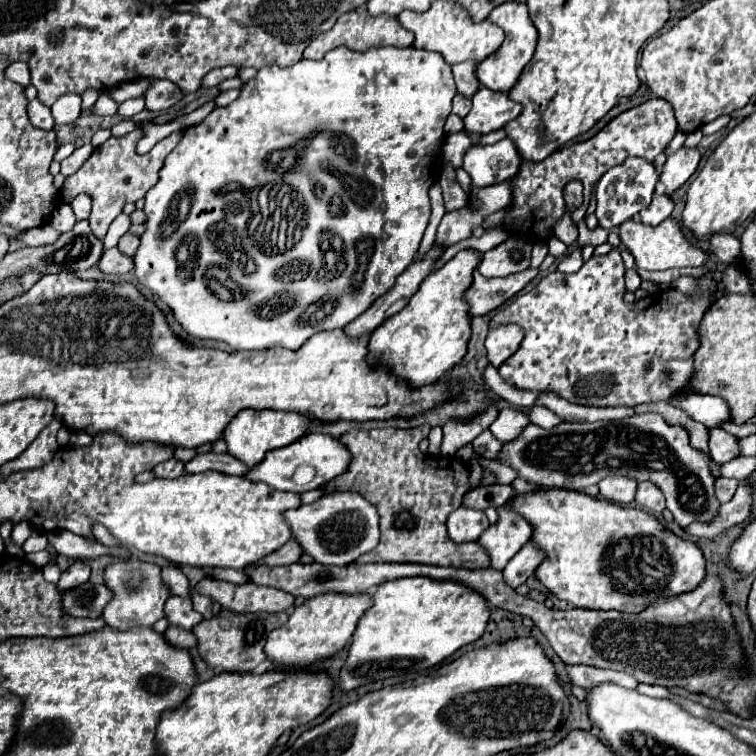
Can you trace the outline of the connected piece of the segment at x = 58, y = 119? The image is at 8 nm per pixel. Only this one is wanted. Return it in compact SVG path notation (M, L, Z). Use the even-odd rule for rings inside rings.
M69 93L61 99L57 99L57 103L53 103L53 107L51 107L51 113L53 113L53 119L57 125L73 123L81 115L81 97Z

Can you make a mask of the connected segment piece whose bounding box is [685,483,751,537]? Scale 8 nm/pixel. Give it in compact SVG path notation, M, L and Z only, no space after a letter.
M741 483L735 491L735 497L729 503L723 503L717 511L717 515L711 521L695 521L689 527L685 527L685 533L695 537L715 537L721 531L729 529L731 525L743 523L749 517L751 511L751 493L745 483Z

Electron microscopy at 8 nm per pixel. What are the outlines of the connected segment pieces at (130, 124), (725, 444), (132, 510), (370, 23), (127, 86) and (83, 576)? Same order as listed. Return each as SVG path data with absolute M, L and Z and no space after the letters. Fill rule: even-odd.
M125 119L125 121L117 123L117 125L111 129L111 133L113 133L113 135L127 135L127 133L131 133L131 131L135 131L135 129L141 129L141 125L139 125L137 121L133 121L133 119Z
M709 427L707 435L709 435L709 443L711 443L711 459L715 463L725 463L739 455L735 435L729 435L719 427Z
M205 471L197 475L185 473L177 479L153 479L145 485L133 483L125 487L117 497L103 505L103 523L121 547L131 545L141 553L159 555L175 565L243 569L291 539L291 531L281 513L299 505L301 503L297 493L277 491L267 483L253 483L243 477Z
M351 11L339 17L339 21L333 25L333 29L317 35L305 49L303 57L305 59L321 59L327 51L335 49L335 47L347 47L353 51L367 51L371 47L381 47L381 45L393 45L393 47L411 47L413 45L413 33L409 33L407 29L403 29L399 25L399 21L395 17L387 17L387 15L379 15L379 17L371 17L369 13L361 11Z
M139 79L139 81L131 81L131 83L121 83L119 87L109 89L109 95L117 101L123 103L127 99L135 99L135 97L143 97L143 93L147 93L147 89L153 85L155 79Z
M73 563L67 571L63 571L61 573L61 579L57 581L57 589L59 591L67 591L67 589L73 589L73 587L77 587L77 585L81 585L81 583L85 583L87 579L89 579L89 573L91 573L91 569L89 569L89 565L87 563Z

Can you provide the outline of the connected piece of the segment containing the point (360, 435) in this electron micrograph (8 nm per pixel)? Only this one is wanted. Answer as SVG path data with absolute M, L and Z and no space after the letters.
M419 425L413 429L351 429L343 433L339 439L351 453L351 463L345 473L323 485L321 489L325 493L329 491L341 491L351 489L359 495L363 495L367 501L371 501L377 507L379 513L379 527L381 527L381 541L379 545L369 551L369 555L361 555L355 565L365 563L425 563L425 565L441 565L441 567L463 567L463 569L479 569L489 567L489 559L485 559L485 551L479 543L453 543L447 535L445 521L451 511L461 507L463 493L467 493L469 487L469 469L459 459L447 459L447 457L433 457L423 455L419 451L419 441L427 437L429 425Z

